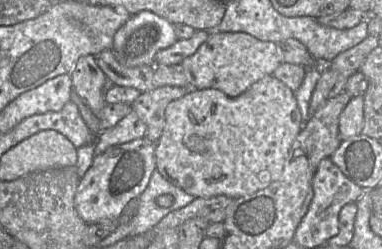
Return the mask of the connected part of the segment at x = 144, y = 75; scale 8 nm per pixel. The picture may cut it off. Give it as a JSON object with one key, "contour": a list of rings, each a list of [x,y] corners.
{"contour":[[[112,50],[101,51],[96,56],[96,62],[112,85],[132,87],[141,93],[156,88],[153,83],[155,65],[124,66],[116,59]]]}

